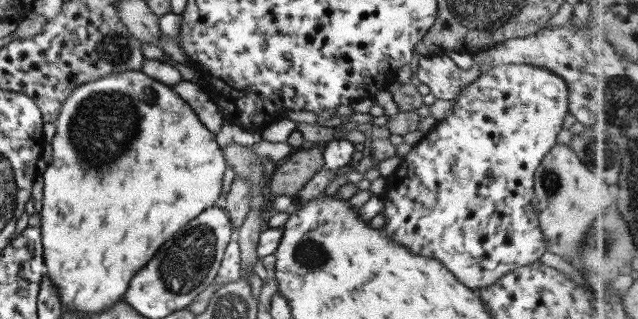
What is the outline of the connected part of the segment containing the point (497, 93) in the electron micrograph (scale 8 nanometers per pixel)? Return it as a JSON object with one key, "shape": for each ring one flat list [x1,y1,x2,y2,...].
{"shape":[[498,64,487,69,485,73,479,74,469,84,463,85,453,99,453,104,453,112,450,116,436,121,434,129,423,135,402,157,393,174,389,178,384,177,384,188,381,193,383,208,380,212,384,218,384,224,380,228,380,232,389,240,405,246,413,254,438,260,463,286,477,290,491,286,498,278,515,268,537,261,546,251,546,242,542,240,537,208,533,201,533,173,543,156,549,152,552,146,556,145,555,135,562,128,563,118,568,113,567,89,563,80,546,68,539,68,531,64]]}

